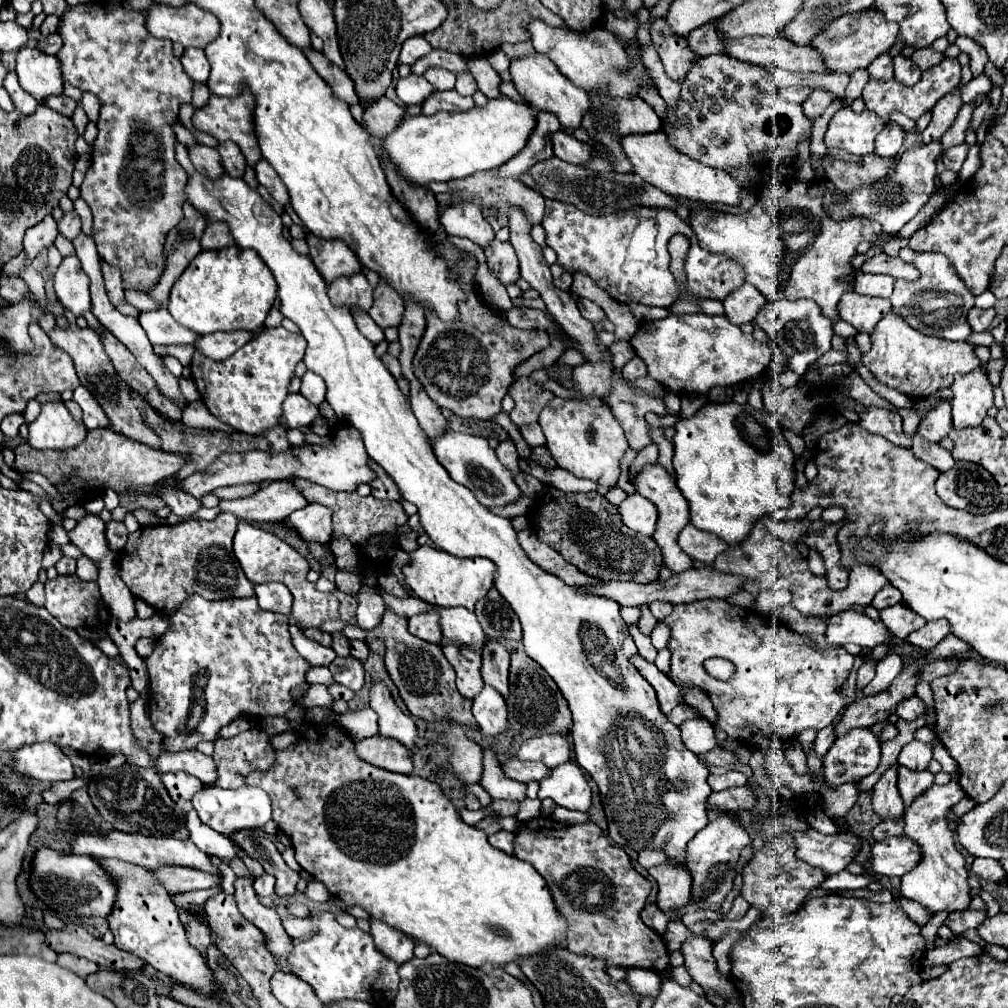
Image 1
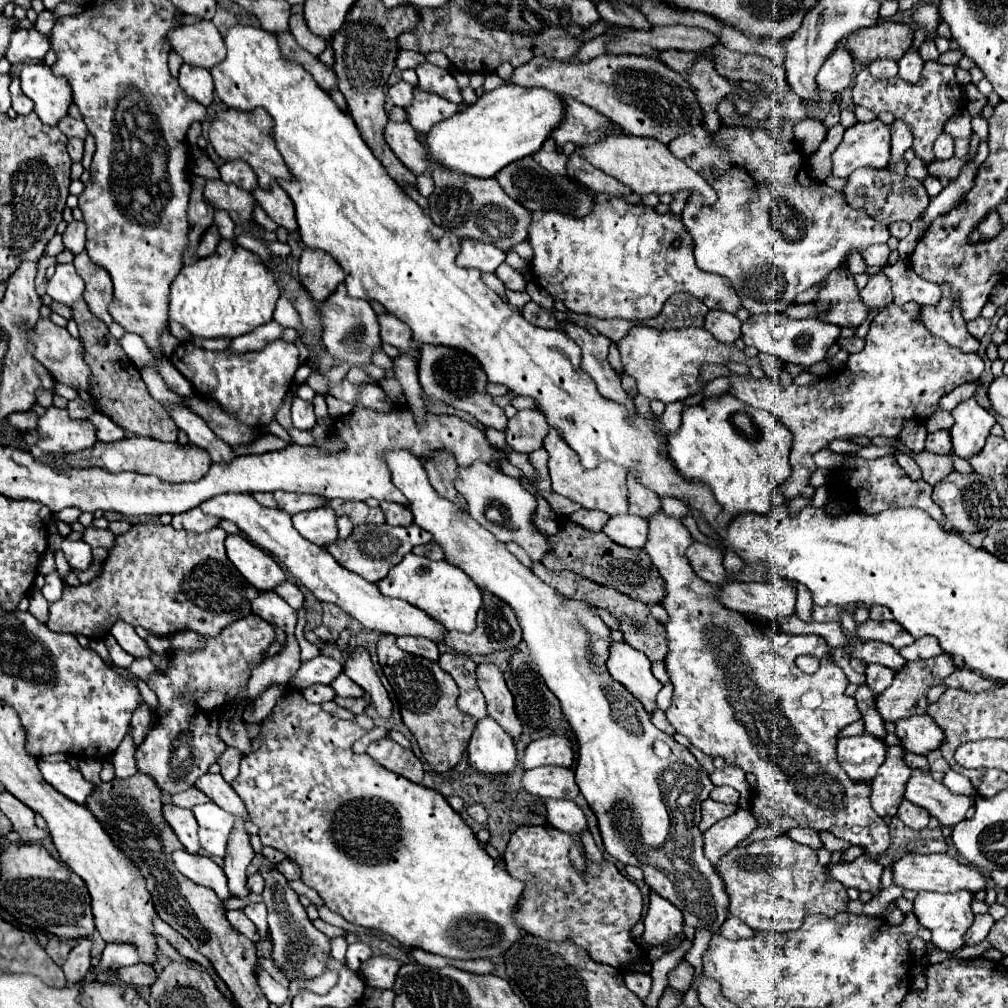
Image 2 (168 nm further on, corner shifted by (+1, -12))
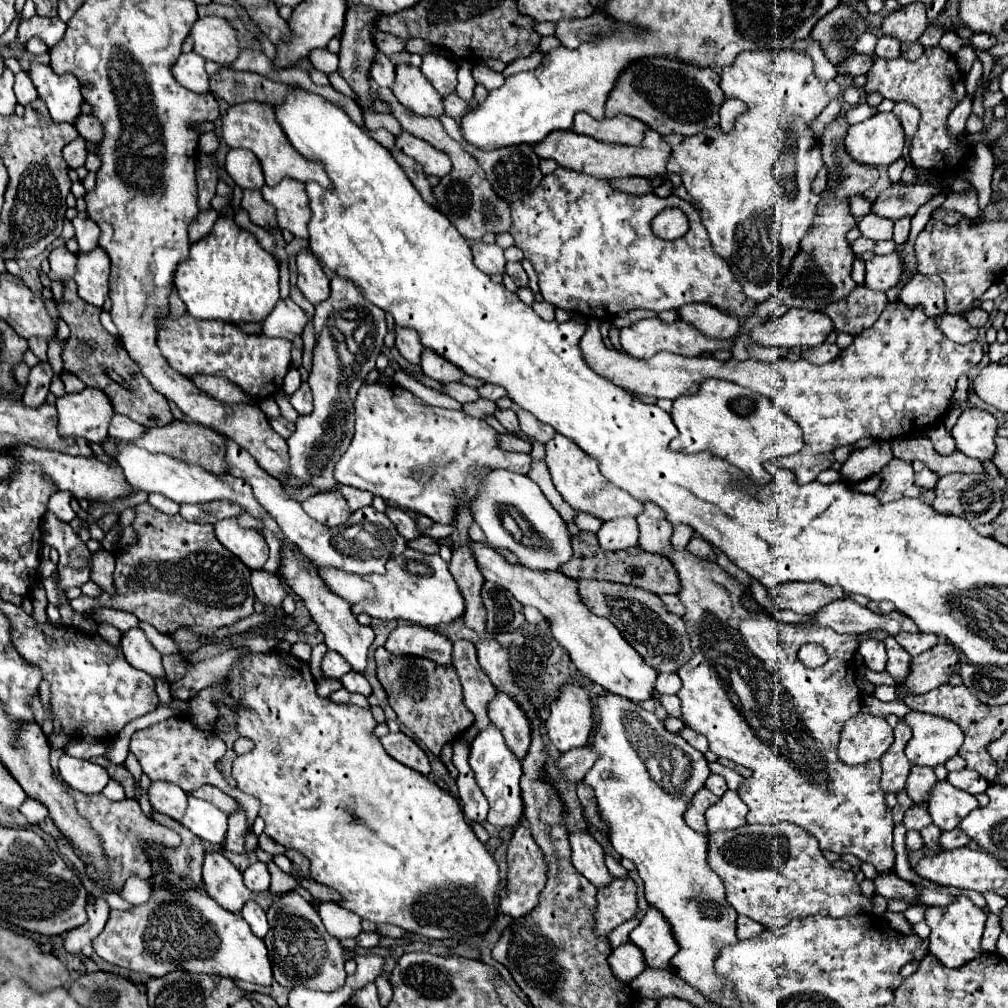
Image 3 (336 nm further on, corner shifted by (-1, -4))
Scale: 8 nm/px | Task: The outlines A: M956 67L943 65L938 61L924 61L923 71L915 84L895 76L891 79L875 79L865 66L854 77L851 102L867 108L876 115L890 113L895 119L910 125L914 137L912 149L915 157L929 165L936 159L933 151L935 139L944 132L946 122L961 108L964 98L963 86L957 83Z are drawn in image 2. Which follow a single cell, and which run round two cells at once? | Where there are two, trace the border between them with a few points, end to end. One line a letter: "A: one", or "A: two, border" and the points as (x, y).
A: one

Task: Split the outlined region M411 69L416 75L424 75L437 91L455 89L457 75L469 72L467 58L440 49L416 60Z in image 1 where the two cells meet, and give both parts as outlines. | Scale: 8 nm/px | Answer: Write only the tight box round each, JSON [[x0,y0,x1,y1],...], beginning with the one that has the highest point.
[[411,49,469,75],[423,67,457,91]]

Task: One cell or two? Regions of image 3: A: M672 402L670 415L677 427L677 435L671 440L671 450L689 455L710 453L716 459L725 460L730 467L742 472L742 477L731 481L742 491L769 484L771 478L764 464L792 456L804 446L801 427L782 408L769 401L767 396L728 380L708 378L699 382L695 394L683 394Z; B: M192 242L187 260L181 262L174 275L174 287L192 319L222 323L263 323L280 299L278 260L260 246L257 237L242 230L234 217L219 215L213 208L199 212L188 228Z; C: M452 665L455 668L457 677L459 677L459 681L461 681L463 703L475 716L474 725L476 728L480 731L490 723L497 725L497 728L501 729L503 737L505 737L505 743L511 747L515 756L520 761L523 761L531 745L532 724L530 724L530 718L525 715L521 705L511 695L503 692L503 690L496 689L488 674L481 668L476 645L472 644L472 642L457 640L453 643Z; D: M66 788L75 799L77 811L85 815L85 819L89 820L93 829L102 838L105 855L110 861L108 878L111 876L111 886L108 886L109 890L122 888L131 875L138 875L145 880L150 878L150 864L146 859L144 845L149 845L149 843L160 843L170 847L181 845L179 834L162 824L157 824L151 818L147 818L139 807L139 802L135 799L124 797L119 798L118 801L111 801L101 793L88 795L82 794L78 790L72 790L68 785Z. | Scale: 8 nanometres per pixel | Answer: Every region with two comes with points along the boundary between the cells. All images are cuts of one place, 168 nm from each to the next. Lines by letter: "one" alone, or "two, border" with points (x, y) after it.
A: one
B: two, border (220, 215), (210, 233), (203, 239), (192, 243)
C: two, border (496, 689), (495, 695), (486, 705), (490, 722)
D: one

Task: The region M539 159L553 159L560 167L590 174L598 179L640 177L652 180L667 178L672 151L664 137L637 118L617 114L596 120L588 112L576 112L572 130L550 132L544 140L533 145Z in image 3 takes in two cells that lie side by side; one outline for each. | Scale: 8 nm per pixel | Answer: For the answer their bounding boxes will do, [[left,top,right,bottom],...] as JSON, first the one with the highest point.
[[572,112,648,145],[533,129,672,180]]

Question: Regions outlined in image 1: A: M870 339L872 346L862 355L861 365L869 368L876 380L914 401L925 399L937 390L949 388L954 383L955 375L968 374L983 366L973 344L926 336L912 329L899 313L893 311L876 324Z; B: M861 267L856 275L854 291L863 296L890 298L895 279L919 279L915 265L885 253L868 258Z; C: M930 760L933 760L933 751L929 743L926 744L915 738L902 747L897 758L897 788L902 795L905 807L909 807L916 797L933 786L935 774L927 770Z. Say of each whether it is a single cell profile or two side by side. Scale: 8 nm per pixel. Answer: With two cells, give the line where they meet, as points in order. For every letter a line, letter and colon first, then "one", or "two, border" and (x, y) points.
A: one
B: two, border (859, 273), (883, 273), (890, 275), (894, 279)
C: two, border (897, 765), (901, 764), (912, 770), (926, 769)

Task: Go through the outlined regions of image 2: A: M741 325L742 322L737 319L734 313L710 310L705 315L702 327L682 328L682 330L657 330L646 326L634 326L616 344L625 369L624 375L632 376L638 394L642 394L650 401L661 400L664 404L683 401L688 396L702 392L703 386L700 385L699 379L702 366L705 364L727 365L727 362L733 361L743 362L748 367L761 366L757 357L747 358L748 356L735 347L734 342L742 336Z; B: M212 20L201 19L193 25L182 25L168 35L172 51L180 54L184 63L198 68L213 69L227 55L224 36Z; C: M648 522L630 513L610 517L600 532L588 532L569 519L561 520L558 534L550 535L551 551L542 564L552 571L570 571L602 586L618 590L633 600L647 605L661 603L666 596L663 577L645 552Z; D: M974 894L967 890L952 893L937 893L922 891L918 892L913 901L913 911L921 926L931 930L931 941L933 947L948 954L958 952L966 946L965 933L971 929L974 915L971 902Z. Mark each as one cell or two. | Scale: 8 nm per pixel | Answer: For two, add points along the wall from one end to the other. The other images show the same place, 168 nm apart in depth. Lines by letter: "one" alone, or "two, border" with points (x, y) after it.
A: two, border (701, 327), (709, 331), (720, 341), (733, 343)
B: one
C: two, border (601, 531), (620, 545), (643, 549)
D: one

